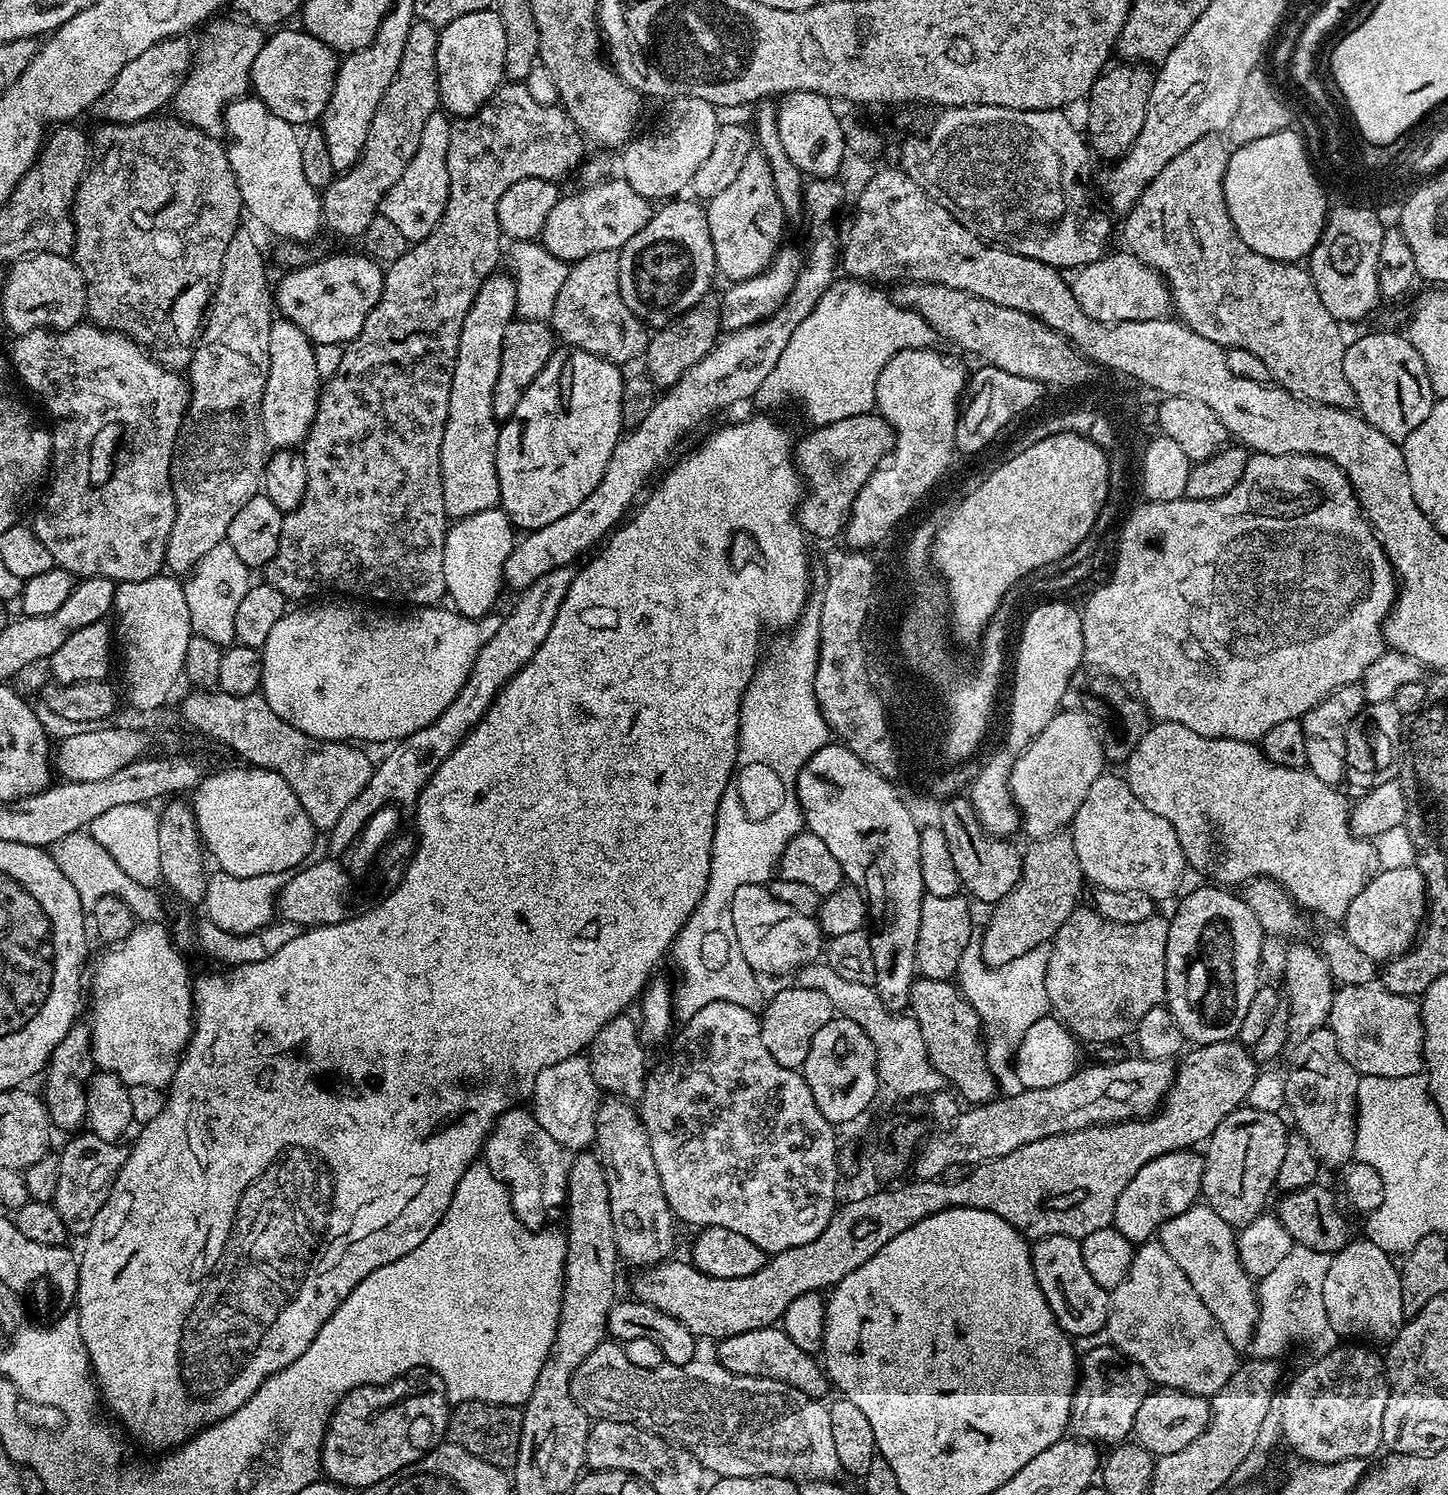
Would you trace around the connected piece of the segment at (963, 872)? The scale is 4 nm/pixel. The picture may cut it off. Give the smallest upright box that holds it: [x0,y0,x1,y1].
[938,794,1024,906]

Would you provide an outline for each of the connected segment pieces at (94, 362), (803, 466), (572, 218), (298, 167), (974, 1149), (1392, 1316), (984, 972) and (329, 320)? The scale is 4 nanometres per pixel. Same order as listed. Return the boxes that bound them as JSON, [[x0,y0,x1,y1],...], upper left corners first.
[[10,322,190,582],[794,412,892,540],[538,178,653,262],[223,94,322,242],[914,1054,1177,1179],[1324,1238,1406,1342],[958,942,1052,1090],[274,254,385,345]]

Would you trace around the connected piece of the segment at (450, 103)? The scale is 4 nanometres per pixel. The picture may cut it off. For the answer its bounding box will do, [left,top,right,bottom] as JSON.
[436,10,506,118]

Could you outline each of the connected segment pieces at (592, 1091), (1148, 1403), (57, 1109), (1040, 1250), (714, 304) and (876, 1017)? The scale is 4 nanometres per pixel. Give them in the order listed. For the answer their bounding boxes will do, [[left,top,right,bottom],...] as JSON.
[[530,1055,602,1150],[1132,1387,1212,1458],[42,1022,94,1134],[1031,1236,1109,1337],[642,294,721,389],[794,962,945,1098]]

